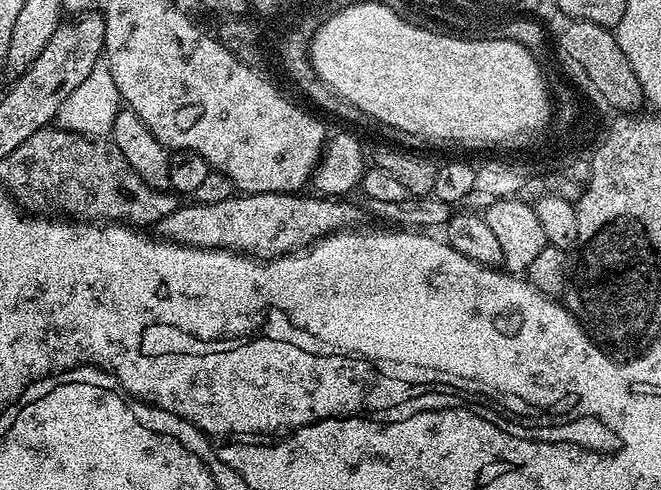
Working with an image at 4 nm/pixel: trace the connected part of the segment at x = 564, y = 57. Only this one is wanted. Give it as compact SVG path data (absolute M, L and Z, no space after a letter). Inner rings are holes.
M574 20L565 23L560 37L555 37L556 56L564 63L566 71L572 75L572 80L580 88L589 88L597 92L606 103L620 114L632 114L645 107L644 91L638 82L638 77L626 62L626 54L622 54L622 46L618 46L616 33L613 29L603 28L594 22Z

